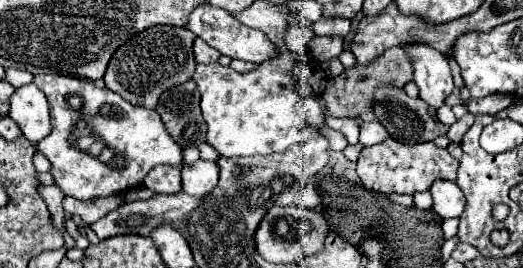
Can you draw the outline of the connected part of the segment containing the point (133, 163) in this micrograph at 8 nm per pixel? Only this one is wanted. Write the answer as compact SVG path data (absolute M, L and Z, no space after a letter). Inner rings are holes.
M49 73L49 75L37 75L33 83L45 93L51 107L51 123L53 123L51 135L47 135L41 143L37 143L37 149L51 161L51 175L55 179L55 185L65 195L83 201L93 197L107 197L113 193L139 187L145 175L157 165L173 165L173 167L183 165L183 149L167 133L165 125L161 123L161 117L155 111L135 107L125 99L121 99L121 95L109 89L99 89L95 87L93 81L87 79ZM99 147L109 147L117 153L99 153Z

